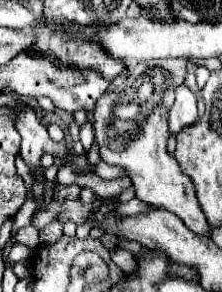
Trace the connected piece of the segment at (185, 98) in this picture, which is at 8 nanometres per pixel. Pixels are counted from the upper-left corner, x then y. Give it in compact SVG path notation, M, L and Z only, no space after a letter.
M178 86L178 88L180 90L176 90L176 100L174 100L170 114L168 114L170 136L176 136L182 128L186 128L198 120L196 96L188 90L188 86Z

